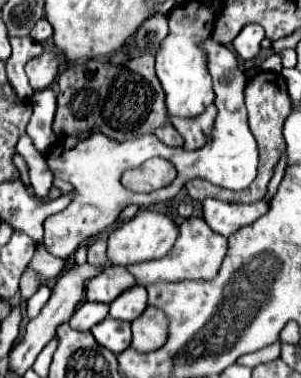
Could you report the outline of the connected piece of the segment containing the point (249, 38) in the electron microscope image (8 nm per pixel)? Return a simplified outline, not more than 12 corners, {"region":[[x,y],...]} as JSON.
{"region":[[247,24],[233,40],[233,50],[243,60],[253,60],[261,50],[265,32]]}

